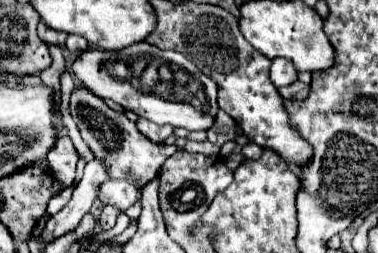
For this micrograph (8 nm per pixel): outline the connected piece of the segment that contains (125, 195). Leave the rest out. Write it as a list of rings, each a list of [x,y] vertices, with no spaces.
[[[108,178],[98,192],[98,198],[104,204],[112,204],[116,206],[120,212],[124,212],[126,208],[130,208],[138,198],[140,198],[140,190],[138,186],[134,186],[134,182],[126,182],[126,178],[122,180],[112,180]]]

